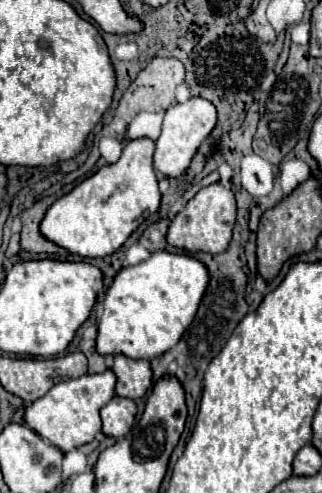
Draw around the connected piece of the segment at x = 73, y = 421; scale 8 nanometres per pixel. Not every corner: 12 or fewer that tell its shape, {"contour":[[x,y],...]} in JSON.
{"contour":[[117,376],[59,382],[25,424],[63,452],[91,442]]}

